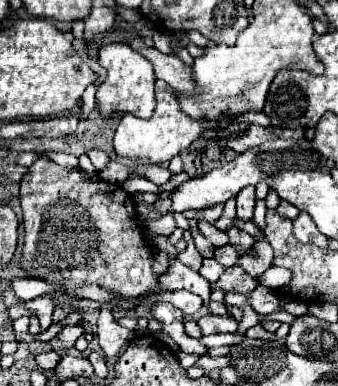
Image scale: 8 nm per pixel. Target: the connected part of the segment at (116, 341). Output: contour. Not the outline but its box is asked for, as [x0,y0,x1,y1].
[97,304,135,358]

